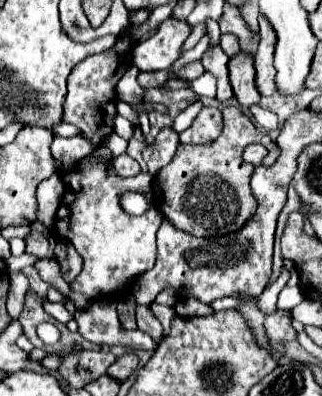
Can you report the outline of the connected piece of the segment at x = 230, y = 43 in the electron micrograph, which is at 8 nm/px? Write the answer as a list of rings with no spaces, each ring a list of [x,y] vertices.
[[[222,33],[222,35],[220,35],[220,45],[222,45],[222,49],[228,53],[228,57],[236,55],[236,51],[240,49],[238,37],[232,35],[232,33]]]

